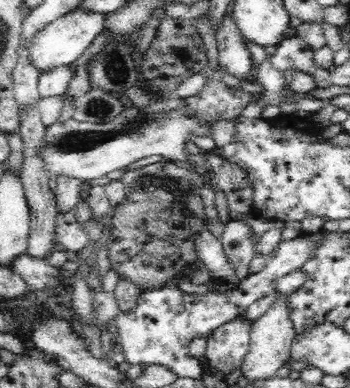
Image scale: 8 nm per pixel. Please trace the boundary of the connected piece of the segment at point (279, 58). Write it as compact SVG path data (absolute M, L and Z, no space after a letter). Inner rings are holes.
M295 35L283 38L279 44L270 49L269 60L278 71L284 72L288 69L304 71L316 78L316 88L328 87L332 85L329 69L316 66L314 53L304 39Z

